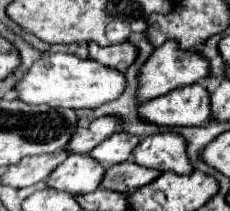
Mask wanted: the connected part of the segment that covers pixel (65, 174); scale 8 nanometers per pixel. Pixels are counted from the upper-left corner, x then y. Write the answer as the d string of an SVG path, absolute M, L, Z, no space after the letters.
M68 155L68 159L48 175L46 187L66 191L70 195L90 193L98 189L102 175L104 167L90 155Z

